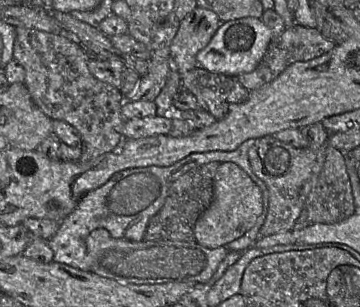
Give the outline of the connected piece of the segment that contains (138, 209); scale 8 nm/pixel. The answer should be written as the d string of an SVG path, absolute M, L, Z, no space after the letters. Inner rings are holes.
M249 139L233 151L192 153L167 167L129 168L115 173L105 184L87 192L79 200L75 210L59 223L56 233L48 240L53 251L53 261L89 271L86 239L96 228L105 228L113 238L143 240L148 222L164 205L171 184L197 166L209 162L233 162L252 179L256 175L249 163L248 150L255 142L256 139Z

